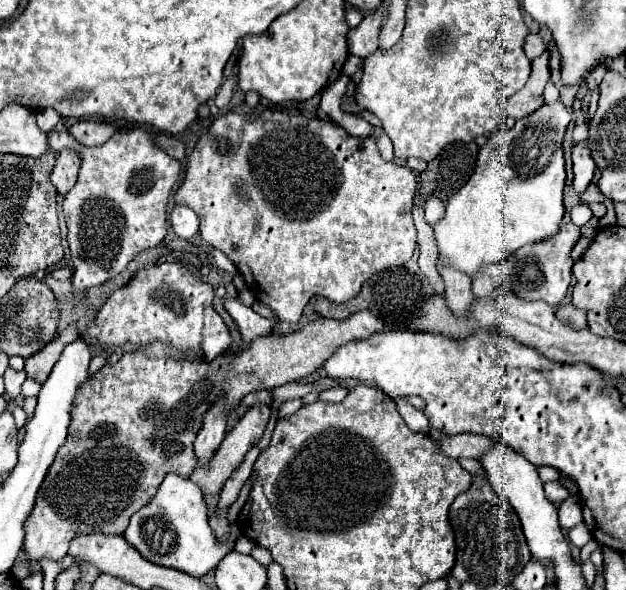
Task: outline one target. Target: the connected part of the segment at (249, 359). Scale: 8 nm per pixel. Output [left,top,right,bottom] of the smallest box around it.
[24,312,390,562]

